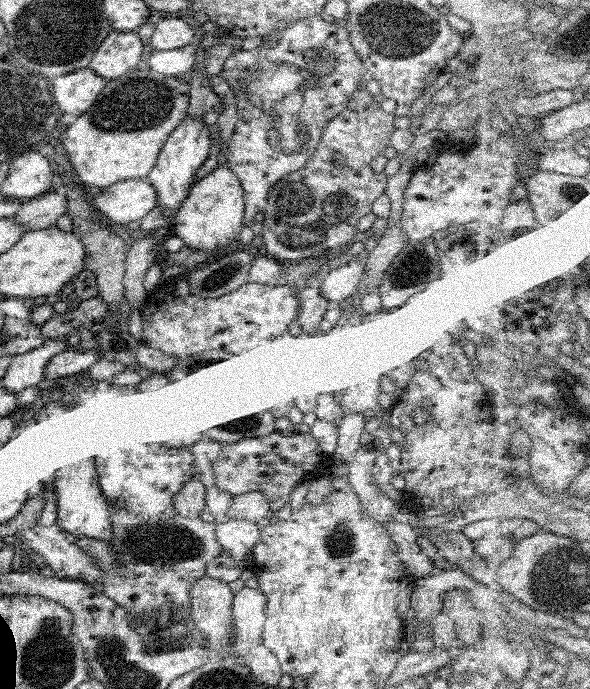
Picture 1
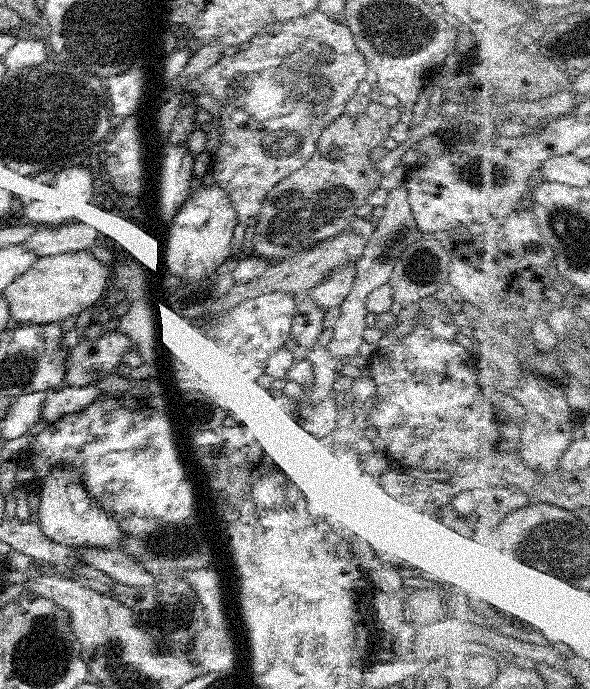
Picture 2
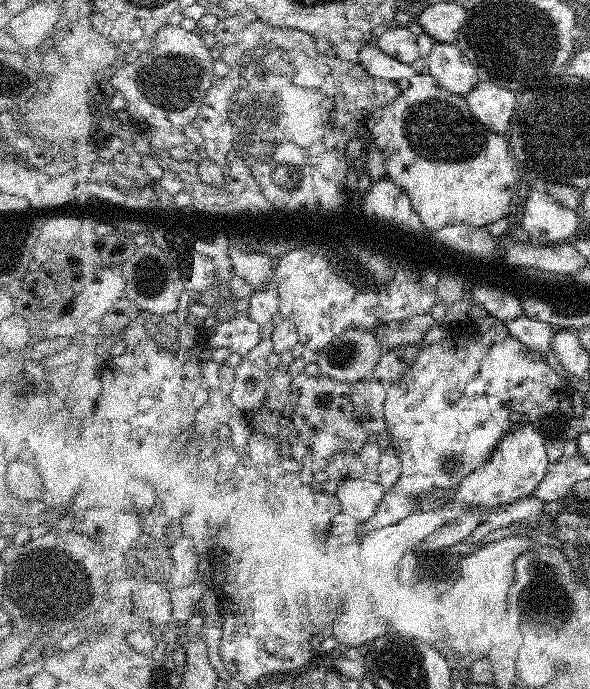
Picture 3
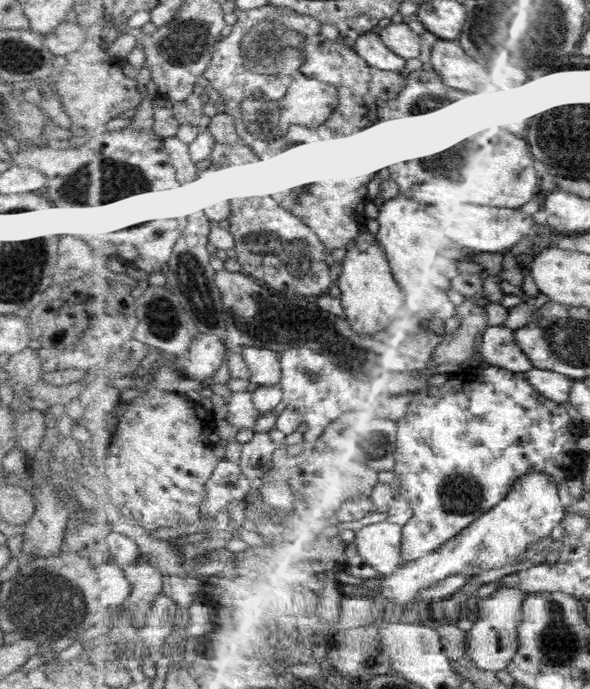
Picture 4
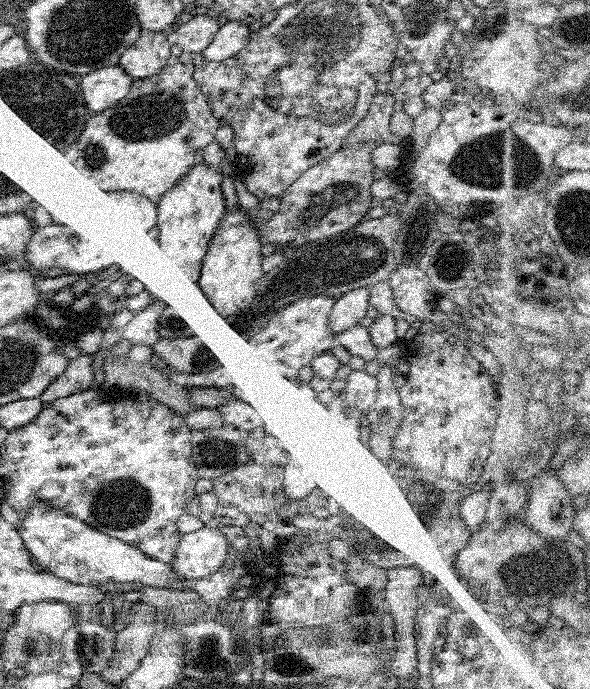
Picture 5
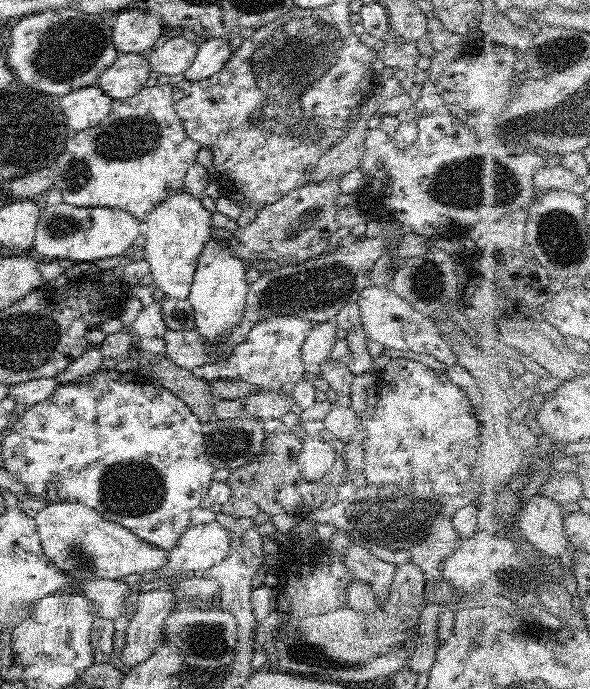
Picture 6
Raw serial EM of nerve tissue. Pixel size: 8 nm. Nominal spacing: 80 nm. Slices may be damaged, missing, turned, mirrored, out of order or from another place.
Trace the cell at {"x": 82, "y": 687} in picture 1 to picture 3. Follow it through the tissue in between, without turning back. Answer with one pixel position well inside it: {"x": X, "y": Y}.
{"x": 536, "y": 671}

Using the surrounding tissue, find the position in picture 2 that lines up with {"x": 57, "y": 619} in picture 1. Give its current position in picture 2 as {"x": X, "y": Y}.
{"x": 51, "y": 616}

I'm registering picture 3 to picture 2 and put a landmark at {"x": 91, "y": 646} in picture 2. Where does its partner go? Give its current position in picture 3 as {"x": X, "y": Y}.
{"x": 497, "y": 598}

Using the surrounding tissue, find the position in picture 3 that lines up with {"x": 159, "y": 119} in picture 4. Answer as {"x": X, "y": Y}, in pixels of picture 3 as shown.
{"x": 145, "y": 157}

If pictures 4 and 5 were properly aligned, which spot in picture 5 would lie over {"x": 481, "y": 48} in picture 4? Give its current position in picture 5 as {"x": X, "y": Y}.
{"x": 122, "y": 35}

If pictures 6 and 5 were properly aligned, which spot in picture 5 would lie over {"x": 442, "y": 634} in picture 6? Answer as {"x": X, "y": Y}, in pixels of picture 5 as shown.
{"x": 438, "y": 638}

